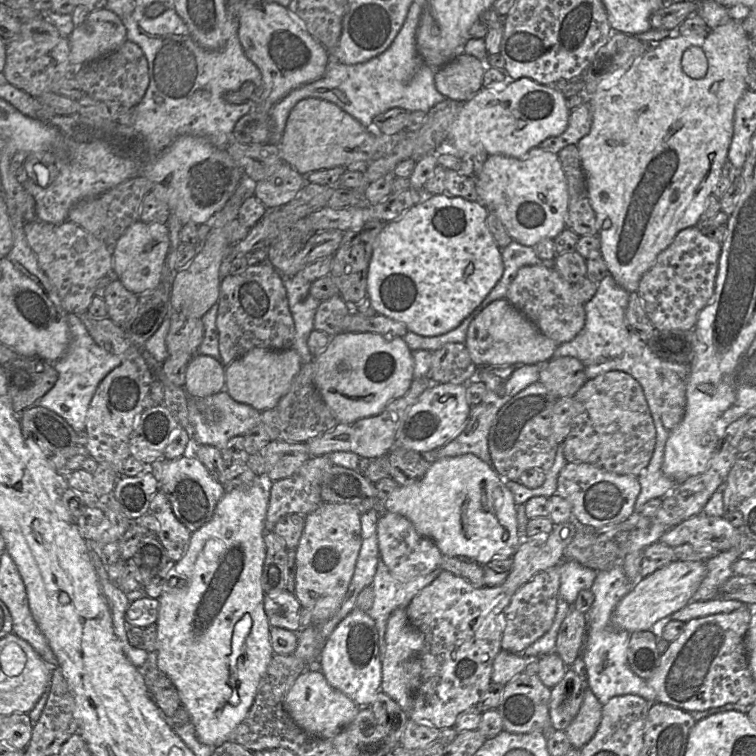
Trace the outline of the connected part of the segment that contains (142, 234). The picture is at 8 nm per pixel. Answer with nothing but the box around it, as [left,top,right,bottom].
[112,220,169,295]

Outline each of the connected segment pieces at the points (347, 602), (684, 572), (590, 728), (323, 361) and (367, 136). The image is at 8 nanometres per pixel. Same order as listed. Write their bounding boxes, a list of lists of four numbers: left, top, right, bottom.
[[314,504,382,648],[611,560,706,633],[565,689,603,749],[314,332,414,423],[280,98,377,175]]

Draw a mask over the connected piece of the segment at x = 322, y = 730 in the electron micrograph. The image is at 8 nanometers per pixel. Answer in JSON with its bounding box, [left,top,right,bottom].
[283,670,360,739]

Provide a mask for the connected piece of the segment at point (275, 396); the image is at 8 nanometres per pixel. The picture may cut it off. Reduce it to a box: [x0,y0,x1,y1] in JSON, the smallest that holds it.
[225,347,302,412]

